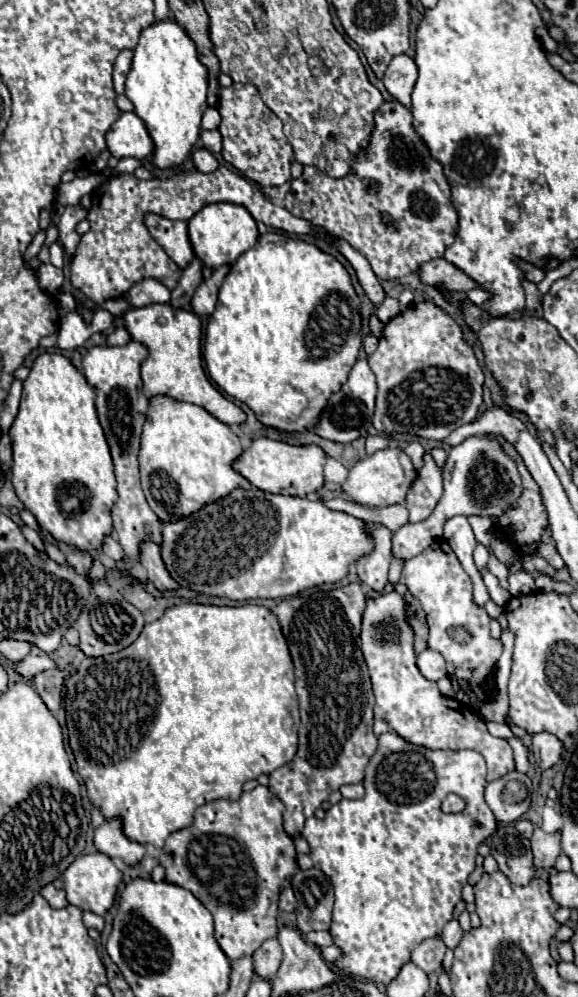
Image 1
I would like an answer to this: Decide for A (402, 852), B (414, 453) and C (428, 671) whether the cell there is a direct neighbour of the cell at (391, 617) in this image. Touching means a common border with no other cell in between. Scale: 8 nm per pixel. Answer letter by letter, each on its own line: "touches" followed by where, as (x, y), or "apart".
A: touches (440, 749)
B: apart
C: touches (421, 673)

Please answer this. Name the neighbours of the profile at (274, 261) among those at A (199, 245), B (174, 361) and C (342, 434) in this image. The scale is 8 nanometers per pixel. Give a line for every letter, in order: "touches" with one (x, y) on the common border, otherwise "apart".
A: touches (246, 250)
B: touches (212, 380)
C: touches (335, 392)

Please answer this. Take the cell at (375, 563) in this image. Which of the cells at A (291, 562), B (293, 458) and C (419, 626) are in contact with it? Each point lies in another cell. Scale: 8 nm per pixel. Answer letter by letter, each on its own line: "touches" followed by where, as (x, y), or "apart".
A: touches (372, 546)
B: apart
C: apart

